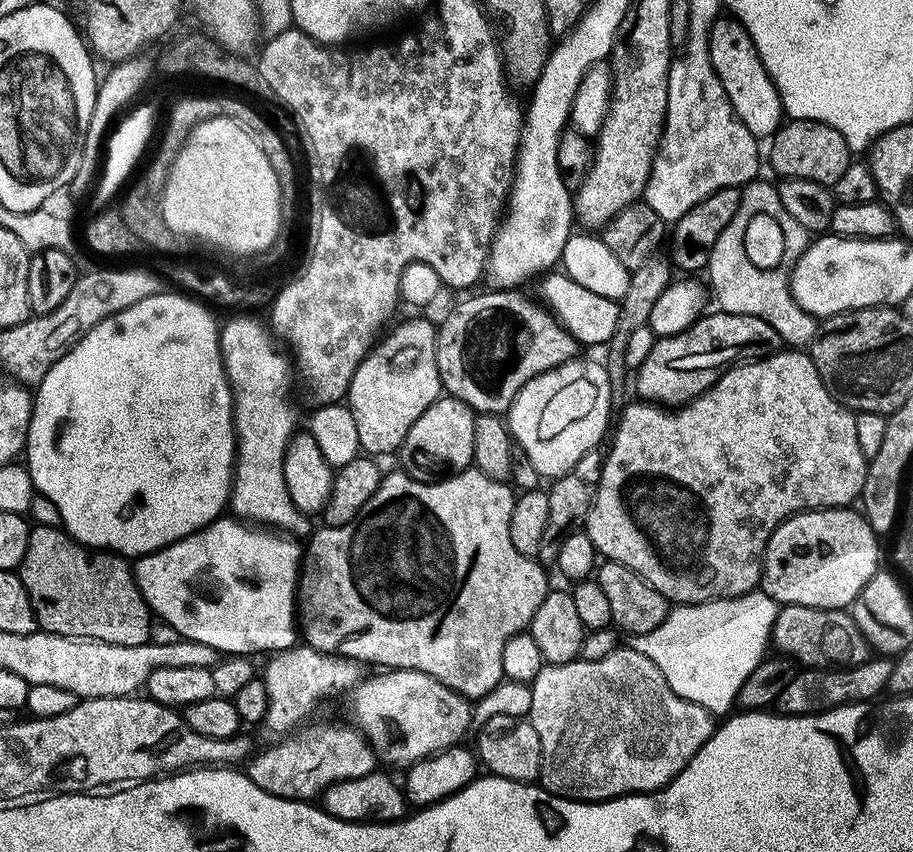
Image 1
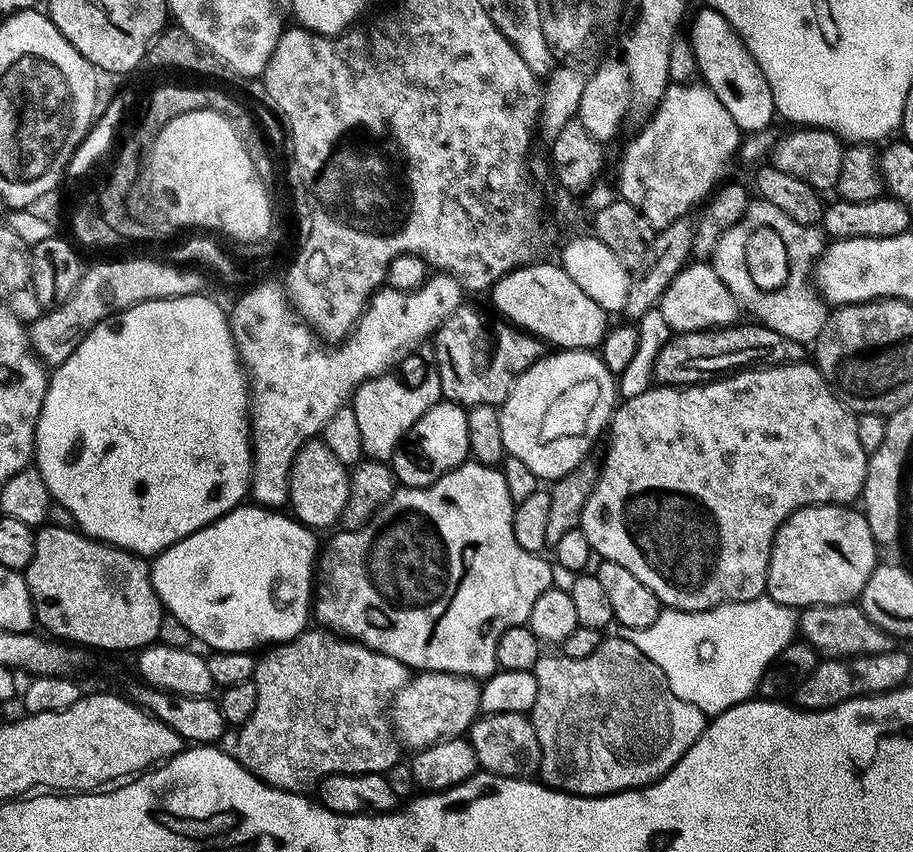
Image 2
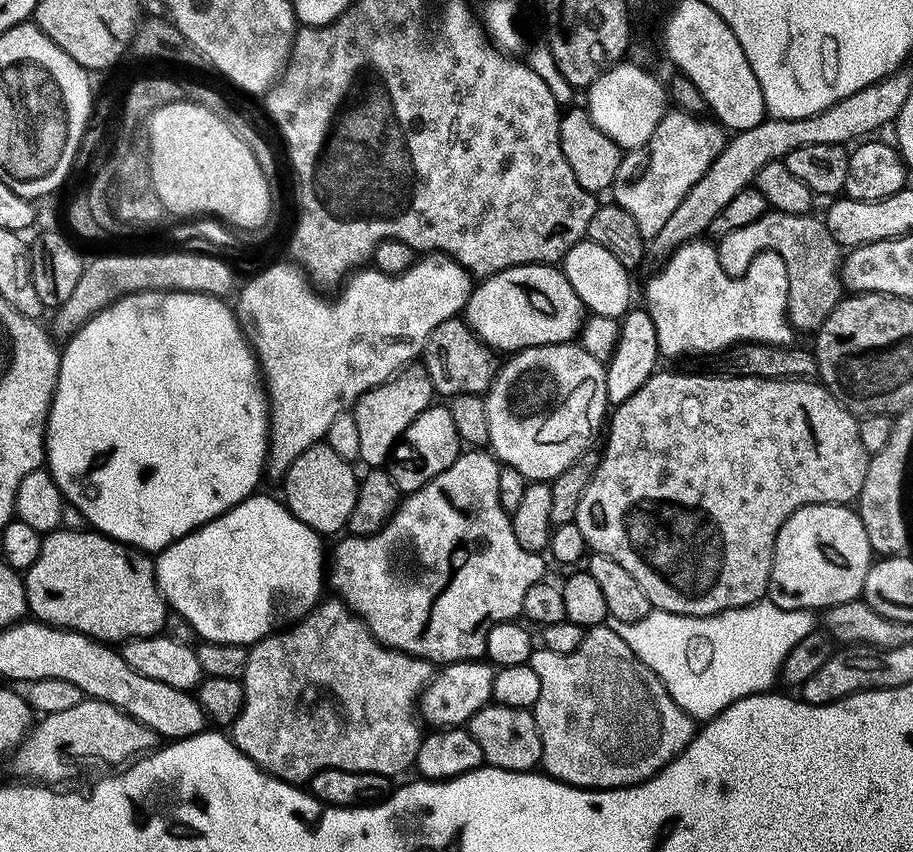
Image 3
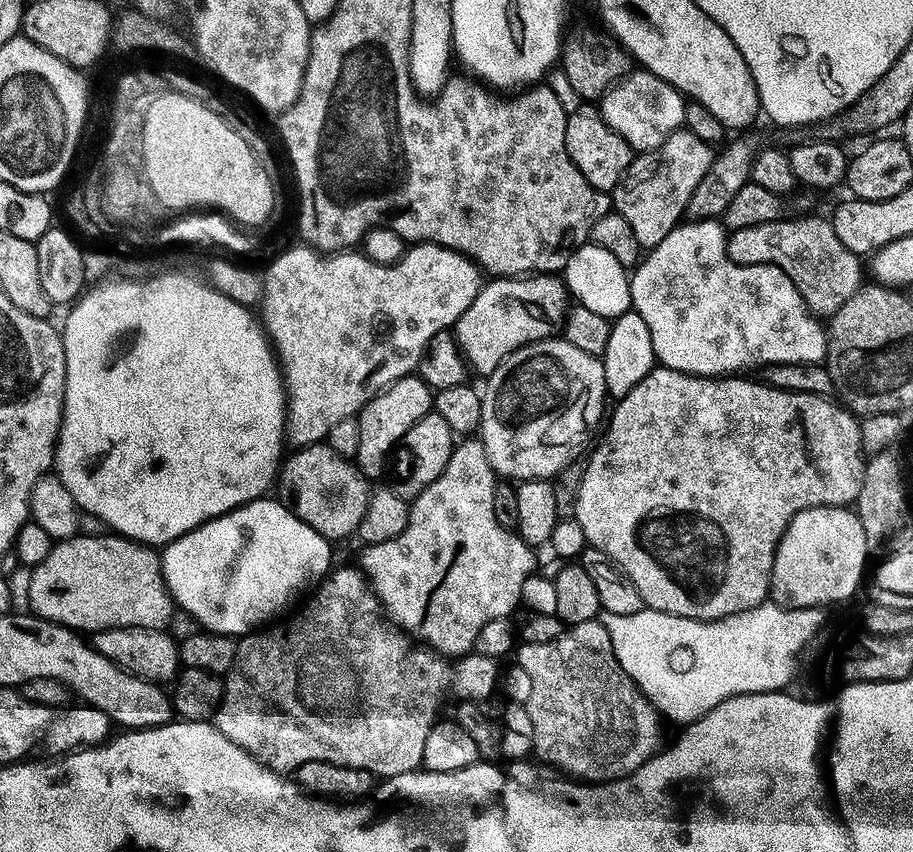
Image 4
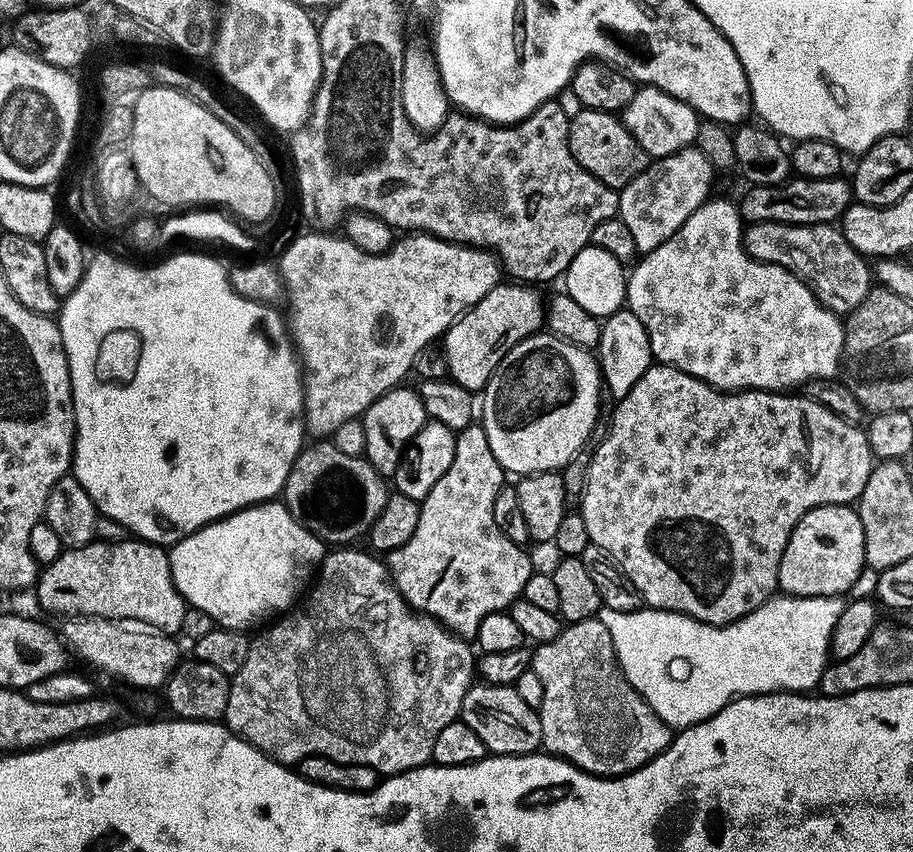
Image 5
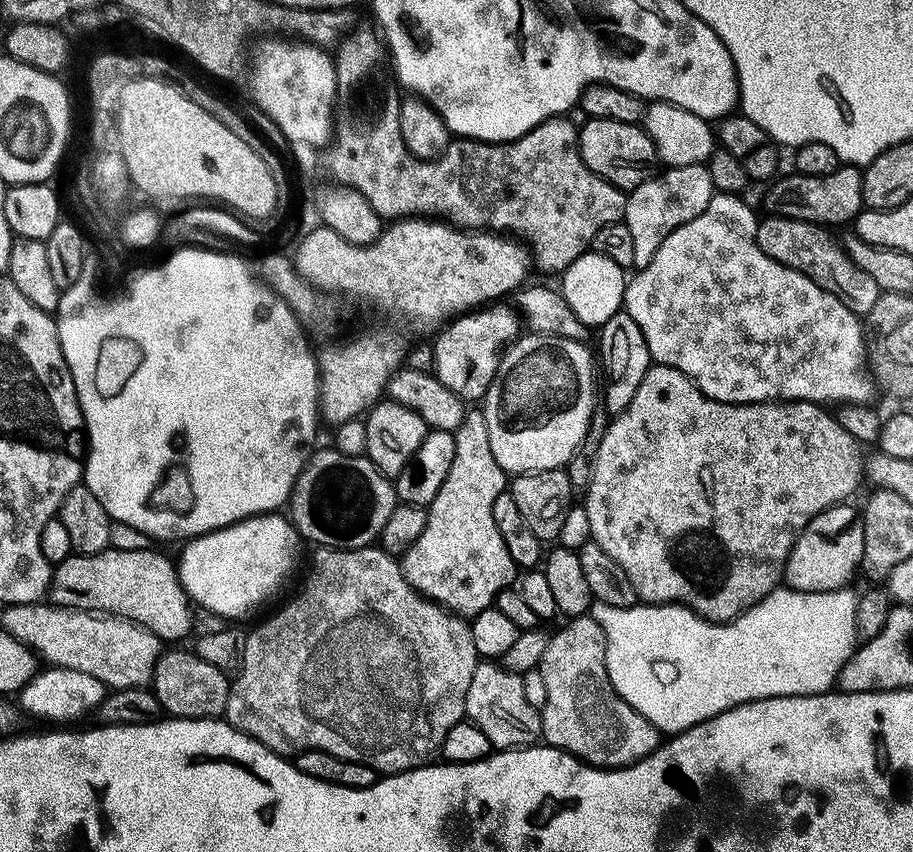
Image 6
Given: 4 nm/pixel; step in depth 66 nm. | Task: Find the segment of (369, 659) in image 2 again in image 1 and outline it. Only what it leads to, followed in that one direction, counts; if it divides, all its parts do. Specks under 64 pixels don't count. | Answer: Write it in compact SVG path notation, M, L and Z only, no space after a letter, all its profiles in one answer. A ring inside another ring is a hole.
M303 642L287 648L285 652L269 655L267 660L268 665L262 668L262 679L268 695L266 724L280 732L294 727L307 714L308 708L314 707L319 700L324 700L335 692L347 693L362 679L361 661L345 656L331 656ZM316 724L313 728L304 728L301 732L294 733L293 736L284 736L281 740L274 741L269 748L258 752L246 764L250 782L266 790L266 794L274 794L287 800L315 801L330 785L350 778L362 778L362 774L370 774L378 768L378 757L363 732L352 726L347 728L344 724Z

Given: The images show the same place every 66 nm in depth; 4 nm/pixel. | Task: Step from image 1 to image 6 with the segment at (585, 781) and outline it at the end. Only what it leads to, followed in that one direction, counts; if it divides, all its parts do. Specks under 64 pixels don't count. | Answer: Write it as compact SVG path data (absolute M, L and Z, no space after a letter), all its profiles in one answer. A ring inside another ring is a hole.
M595 615L573 616L551 635L538 671L546 682L540 731L547 747L577 756L594 768L637 764L662 743L662 733L612 688L606 670L606 634Z

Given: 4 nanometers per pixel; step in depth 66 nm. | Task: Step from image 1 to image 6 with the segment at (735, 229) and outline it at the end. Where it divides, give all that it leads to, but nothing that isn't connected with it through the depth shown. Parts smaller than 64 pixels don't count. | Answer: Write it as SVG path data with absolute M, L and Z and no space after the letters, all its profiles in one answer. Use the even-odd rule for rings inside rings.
M768 214L757 226L757 244L770 259L806 274L829 297L842 301L857 316L867 317L868 311L880 301L882 295L878 282L874 282L866 270L858 270L845 252L843 243L828 232L831 231L827 227L811 224L808 220L791 220L788 216Z

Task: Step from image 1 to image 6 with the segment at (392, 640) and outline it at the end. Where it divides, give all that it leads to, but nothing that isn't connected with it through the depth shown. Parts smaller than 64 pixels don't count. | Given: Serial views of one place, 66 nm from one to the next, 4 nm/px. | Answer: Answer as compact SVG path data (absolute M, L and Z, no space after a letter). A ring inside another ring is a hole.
M465 411L462 426L454 435L454 462L450 462L450 474L446 474L442 490L438 490L431 504L427 505L426 530L422 530L418 542L404 552L400 568L416 592L435 604L444 605L457 616L471 618L495 605L498 593L517 579L518 569L510 558L510 550L506 550L506 542L502 542L502 534L498 534L498 526L494 526L494 498L506 491L506 473L502 466L498 466L494 450L490 450L490 430L486 430L483 411Z

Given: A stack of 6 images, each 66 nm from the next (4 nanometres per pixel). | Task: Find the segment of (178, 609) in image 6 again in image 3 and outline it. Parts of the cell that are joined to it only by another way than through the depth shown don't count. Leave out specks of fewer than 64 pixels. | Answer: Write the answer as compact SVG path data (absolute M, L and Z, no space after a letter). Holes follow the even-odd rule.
M60 526L55 531L51 531L44 536L42 550L38 550L38 559L34 561L34 566L30 566L27 572L23 573L24 593L28 599L28 612L42 624L51 624L53 628L66 628L69 632L81 632L90 638L101 642L123 642L125 640L137 640L143 636L159 636L163 633L164 623L169 614L169 607L160 587L156 584L156 566L151 555L145 554L141 549L121 544L118 540L112 540L109 536L103 536L95 530L85 530L75 532L69 528Z

